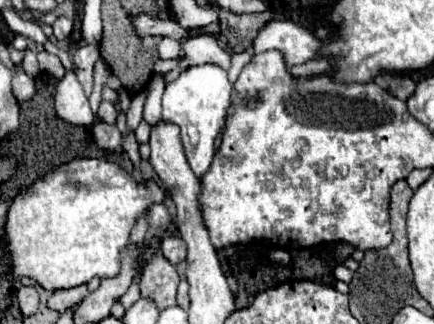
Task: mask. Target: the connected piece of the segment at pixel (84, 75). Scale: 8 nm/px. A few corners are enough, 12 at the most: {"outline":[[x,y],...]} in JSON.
{"outline":[[86,45],[74,53],[76,77],[90,97],[94,87],[94,63],[98,45]]}

